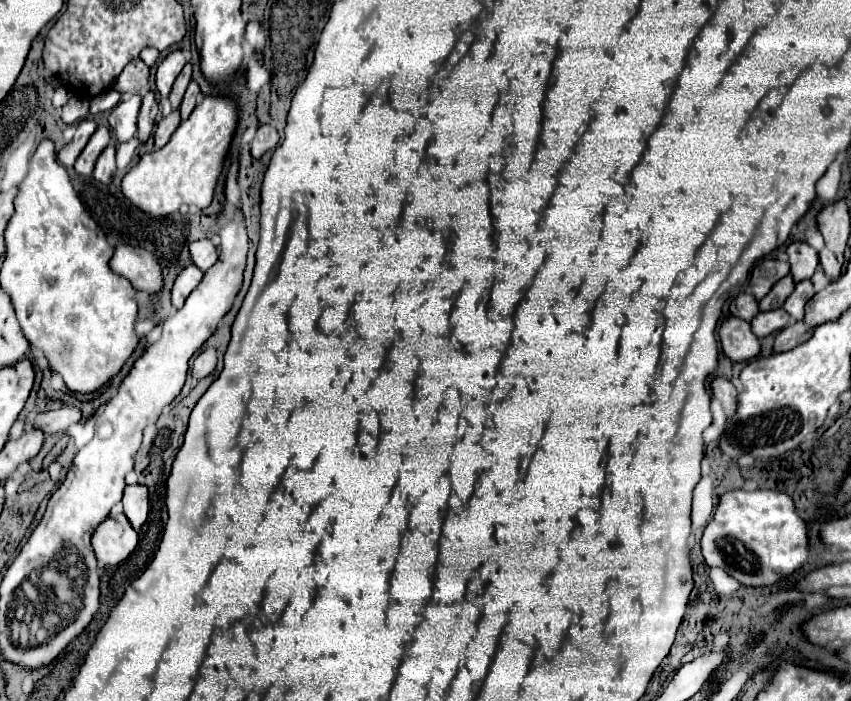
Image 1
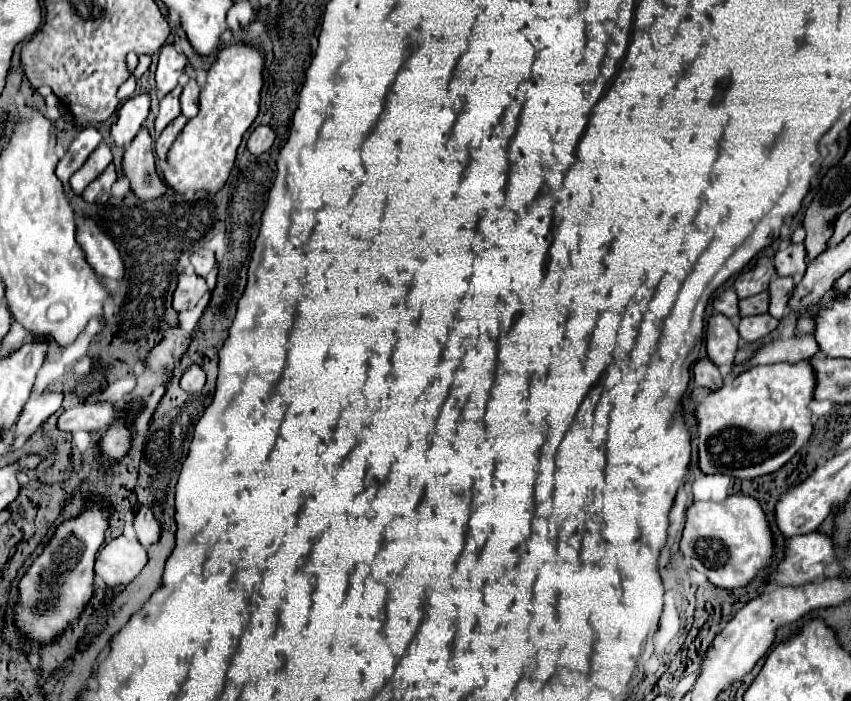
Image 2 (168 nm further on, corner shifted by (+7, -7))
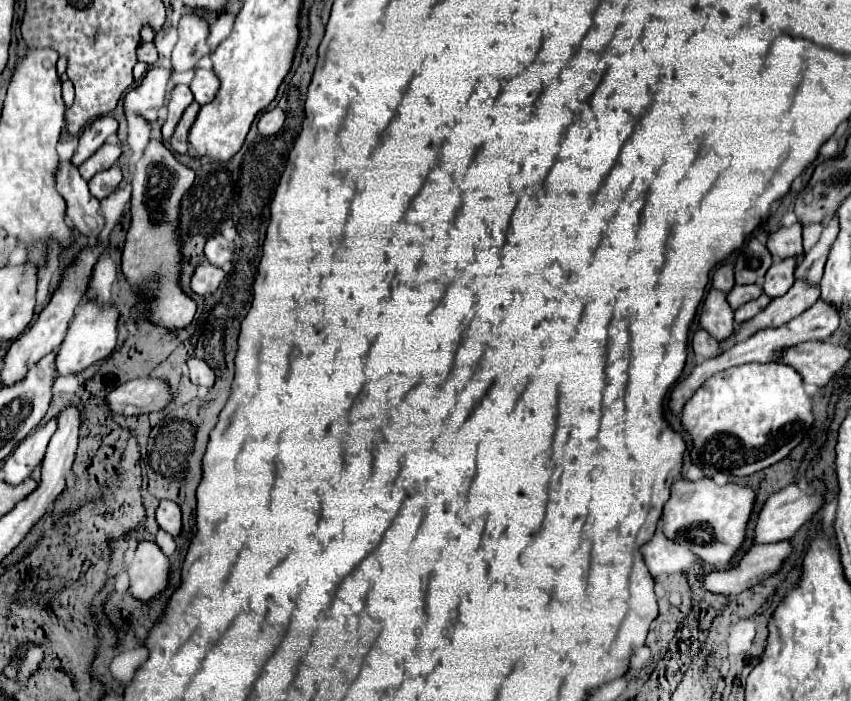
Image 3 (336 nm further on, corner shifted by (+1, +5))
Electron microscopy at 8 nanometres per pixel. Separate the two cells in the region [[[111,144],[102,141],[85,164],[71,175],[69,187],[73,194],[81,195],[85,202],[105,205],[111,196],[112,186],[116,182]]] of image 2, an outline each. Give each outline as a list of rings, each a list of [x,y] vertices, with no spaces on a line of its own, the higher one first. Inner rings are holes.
[[[102,141],[102,144],[85,161],[85,164],[71,175],[69,187],[73,190],[73,194],[80,195],[90,182],[95,181],[95,178],[100,176],[109,164],[112,164],[114,157],[111,150],[111,144]]]
[[[109,164],[105,171],[89,183],[80,194],[85,202],[95,205],[105,205],[111,196],[112,186],[116,182],[118,174],[114,164]]]

